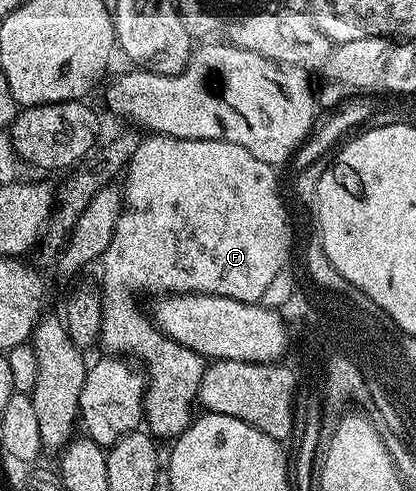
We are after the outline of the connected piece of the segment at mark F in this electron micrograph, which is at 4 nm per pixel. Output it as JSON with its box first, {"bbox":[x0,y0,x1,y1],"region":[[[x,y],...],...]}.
{"bbox":[99,134,284,440],"region":[[[165,134],[145,137],[127,164],[128,183],[122,186],[123,210],[113,239],[102,257],[104,319],[99,345],[105,346],[109,355],[131,356],[137,363],[145,362],[142,366],[146,375],[144,422],[147,433],[157,439],[175,440],[192,423],[192,405],[197,405],[200,396],[206,359],[156,329],[151,317],[136,307],[136,294],[143,290],[165,294],[213,294],[239,302],[259,303],[266,287],[273,282],[274,276],[278,276],[282,257],[280,237],[284,215],[276,203],[274,192],[278,188],[272,174],[274,168],[268,162],[258,160],[254,152],[246,152],[246,148],[238,144],[171,138]]]}

